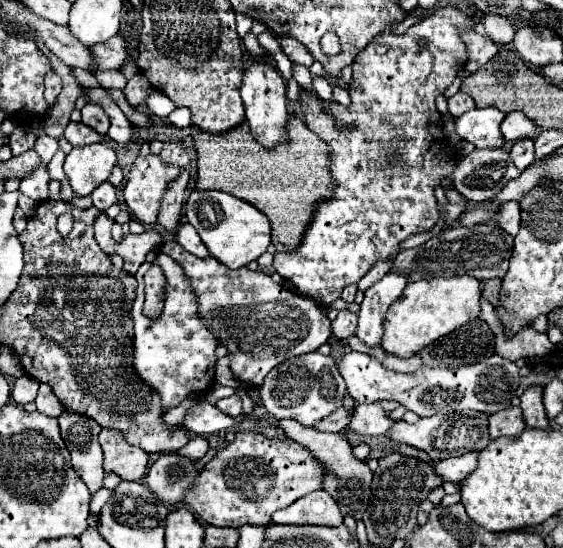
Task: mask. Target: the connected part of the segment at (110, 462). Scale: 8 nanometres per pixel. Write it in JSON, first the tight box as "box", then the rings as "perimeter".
{"box":[99,429,149,481],"perimeter":[[[103,429],[99,433],[99,443],[105,453],[103,461],[105,471],[113,471],[125,481],[139,481],[145,477],[149,465],[149,453],[135,445],[129,445],[121,431]]]}

